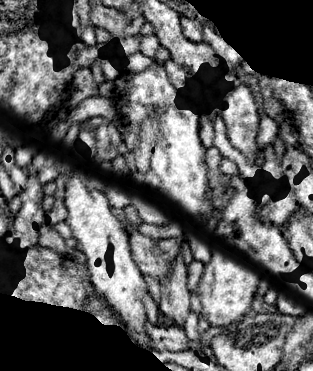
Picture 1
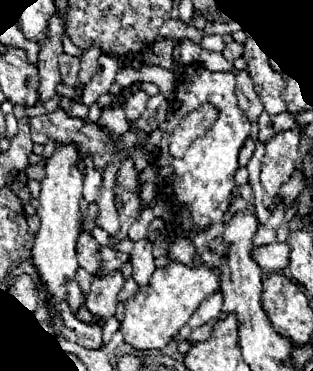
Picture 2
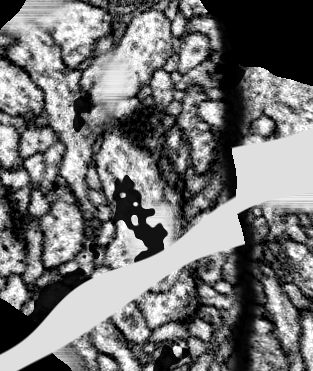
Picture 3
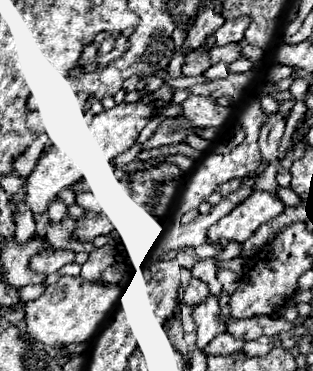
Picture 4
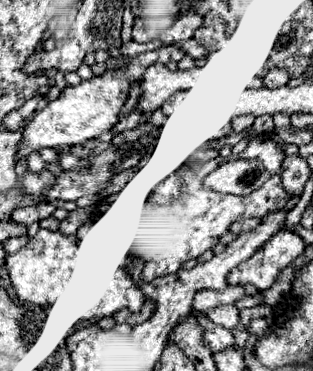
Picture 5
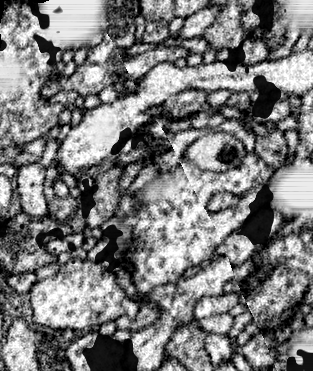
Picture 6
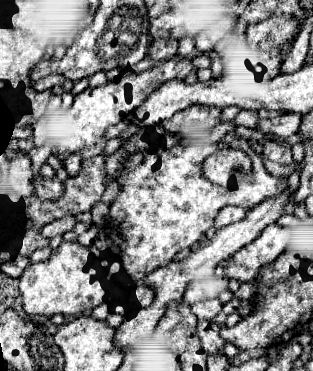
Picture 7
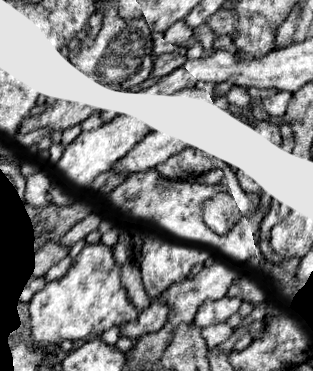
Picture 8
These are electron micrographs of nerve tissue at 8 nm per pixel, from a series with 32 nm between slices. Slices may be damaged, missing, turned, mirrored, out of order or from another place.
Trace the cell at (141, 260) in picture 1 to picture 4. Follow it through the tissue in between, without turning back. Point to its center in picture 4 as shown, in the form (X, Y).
(58, 210)

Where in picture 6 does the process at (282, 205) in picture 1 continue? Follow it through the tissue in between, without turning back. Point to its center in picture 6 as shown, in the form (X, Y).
(220, 349)

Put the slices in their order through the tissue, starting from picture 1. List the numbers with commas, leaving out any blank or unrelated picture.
1, 2, 3, 4, 5, 6, 7, 8

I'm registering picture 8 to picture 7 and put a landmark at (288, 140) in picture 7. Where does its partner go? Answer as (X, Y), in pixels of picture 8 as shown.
(278, 120)

